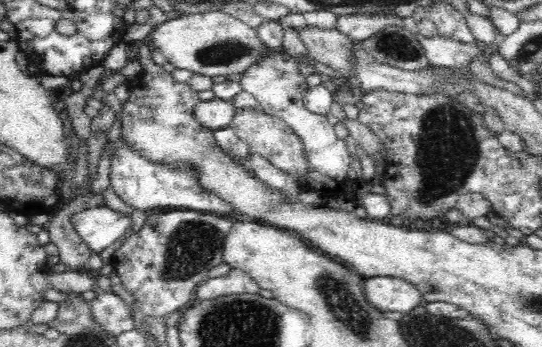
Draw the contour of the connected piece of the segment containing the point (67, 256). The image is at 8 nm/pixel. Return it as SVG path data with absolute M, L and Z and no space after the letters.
M87 194L65 206L57 216L51 216L48 220L50 224L48 232L50 242L57 245L59 249L60 262L67 270L77 272L85 271L92 251L89 246L74 232L71 218L80 211L87 210L91 206L100 206L106 200L100 194Z

